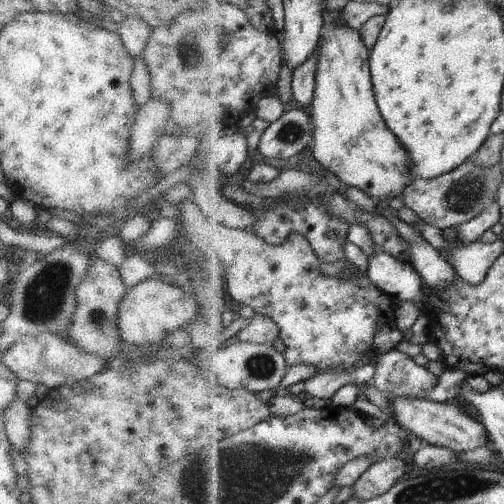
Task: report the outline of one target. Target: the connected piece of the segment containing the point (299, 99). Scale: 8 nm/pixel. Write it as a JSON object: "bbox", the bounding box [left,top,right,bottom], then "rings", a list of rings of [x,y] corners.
{"bbox":[291,46,320,109],"rings":[[[320,46],[316,48],[316,54],[310,56],[307,64],[296,68],[293,76],[293,102],[291,105],[302,106],[310,109],[316,96],[316,76],[318,76],[318,64],[320,64]]]}

